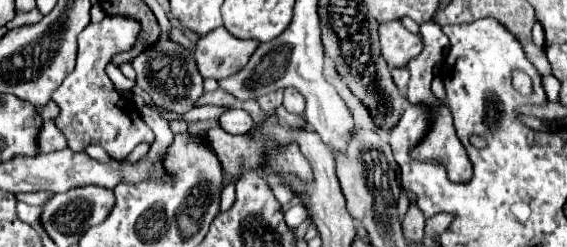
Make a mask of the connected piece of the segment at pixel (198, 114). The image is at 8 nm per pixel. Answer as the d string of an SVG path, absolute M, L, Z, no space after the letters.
M199 106L199 108L193 108L189 114L185 114L181 120L209 120L209 118L219 118L227 108L225 106Z

